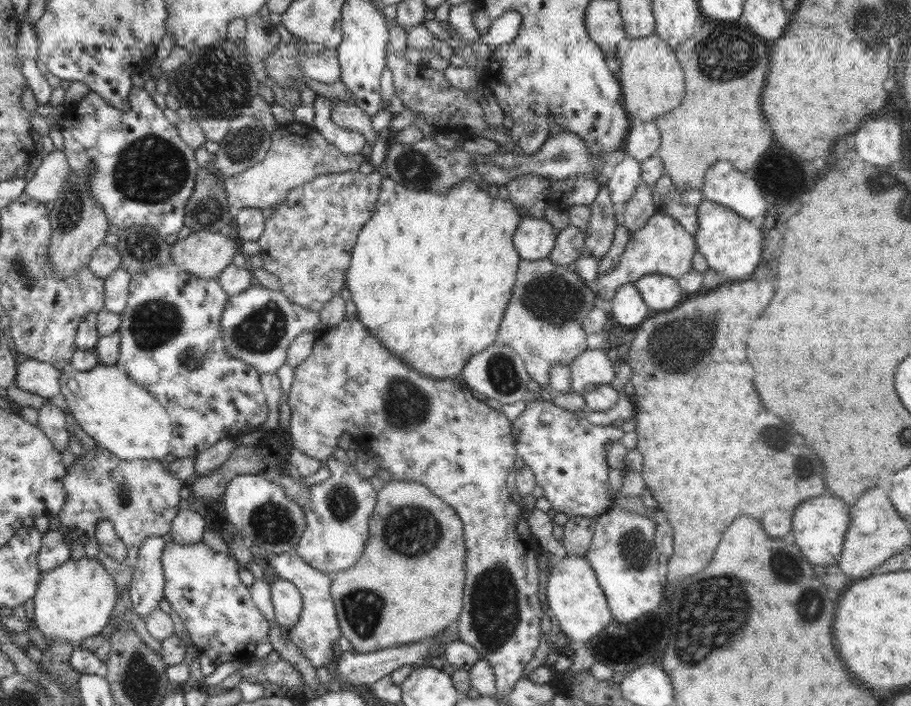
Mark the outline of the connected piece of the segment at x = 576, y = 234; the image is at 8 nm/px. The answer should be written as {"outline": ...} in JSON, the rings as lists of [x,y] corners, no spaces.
{"outline":[[[569,225],[556,235],[554,250],[549,258],[554,264],[560,266],[573,265],[576,259],[583,254],[584,248],[586,248],[585,232]]]}

